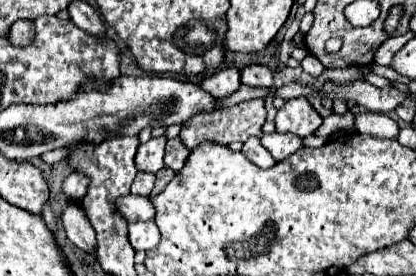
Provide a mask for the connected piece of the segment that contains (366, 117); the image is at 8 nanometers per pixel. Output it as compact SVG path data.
M360 111L356 115L356 127L358 133L376 137L376 139L396 139L398 137L398 123L390 119L384 113L370 113L370 111Z

